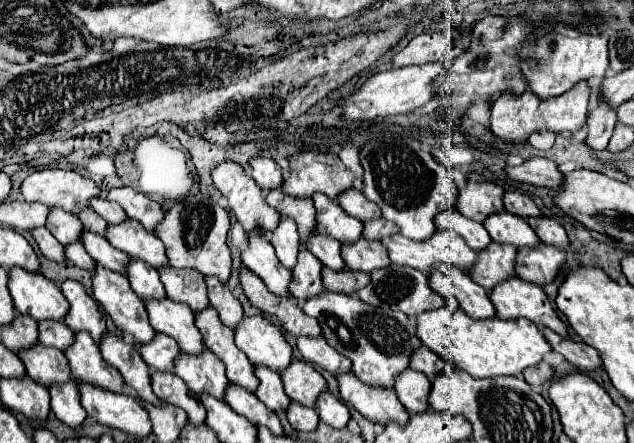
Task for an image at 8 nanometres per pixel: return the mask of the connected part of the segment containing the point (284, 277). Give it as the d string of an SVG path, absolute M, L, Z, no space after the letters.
M252 230L248 234L248 246L246 250L242 250L242 264L258 274L270 288L270 292L278 296L290 296L290 292L286 290L286 286L290 284L290 270L286 270L278 262L274 246L264 238L262 232Z

